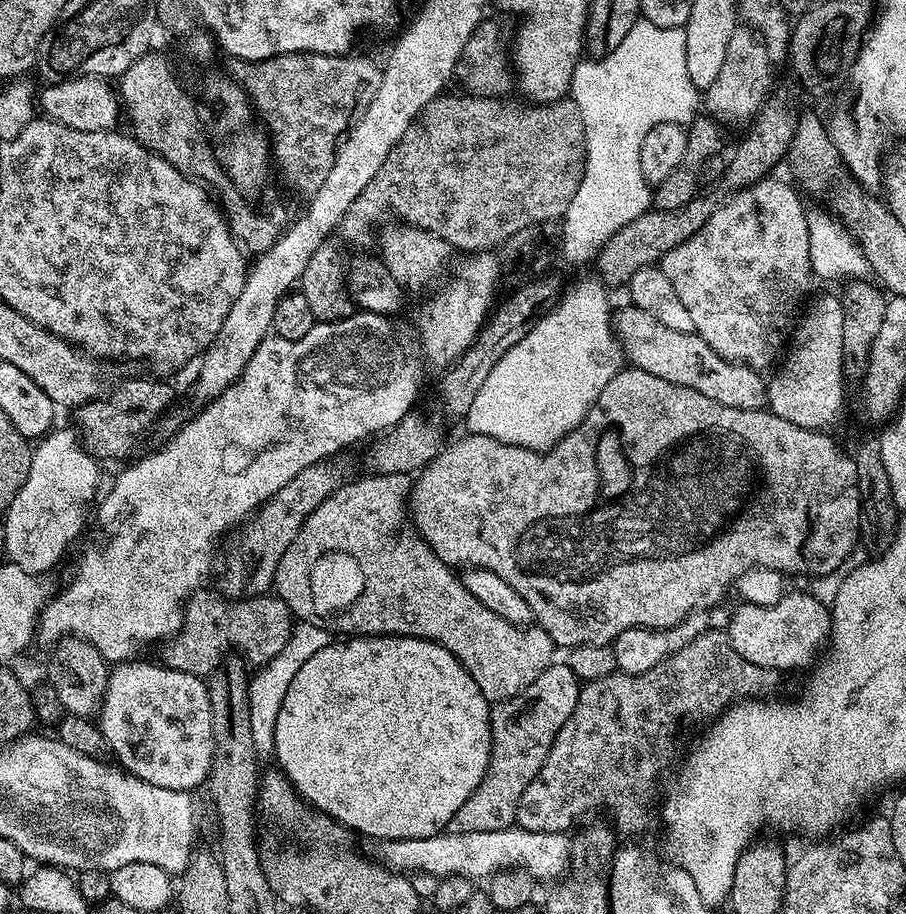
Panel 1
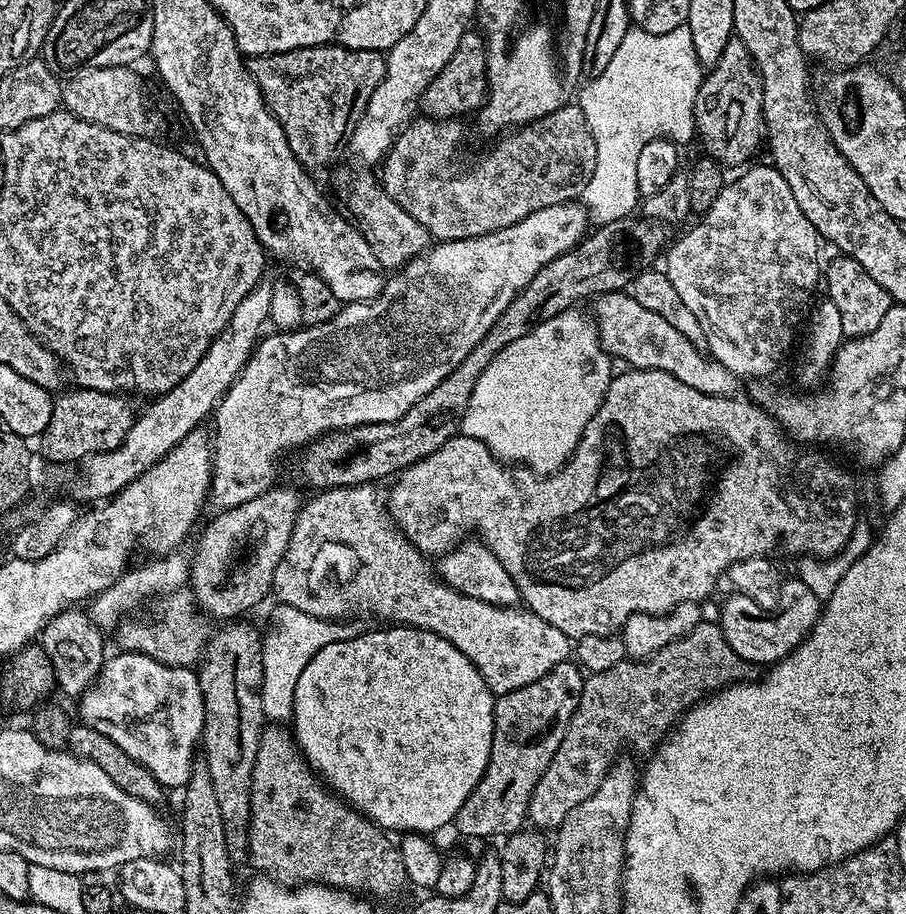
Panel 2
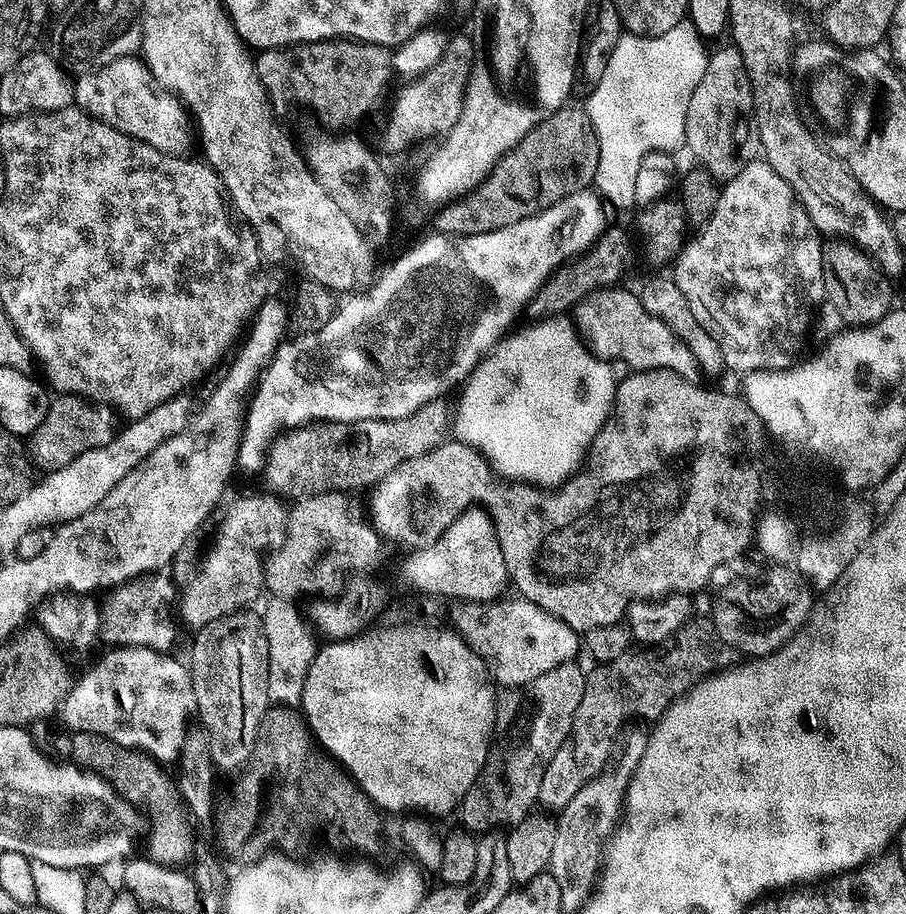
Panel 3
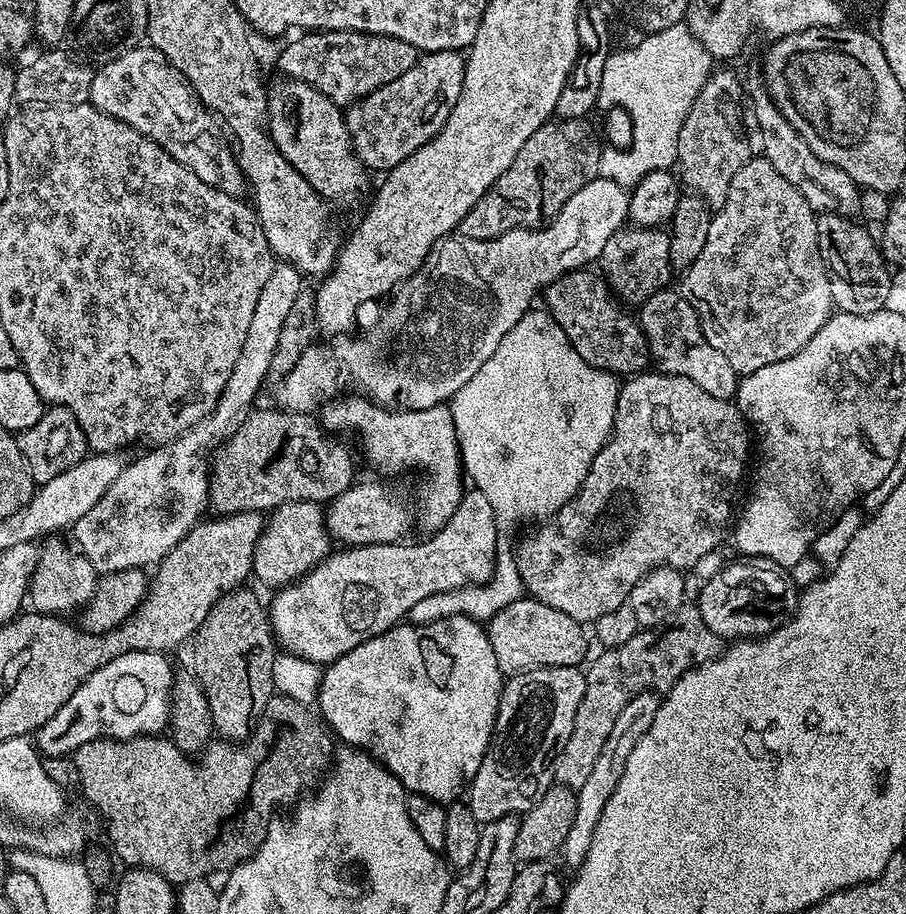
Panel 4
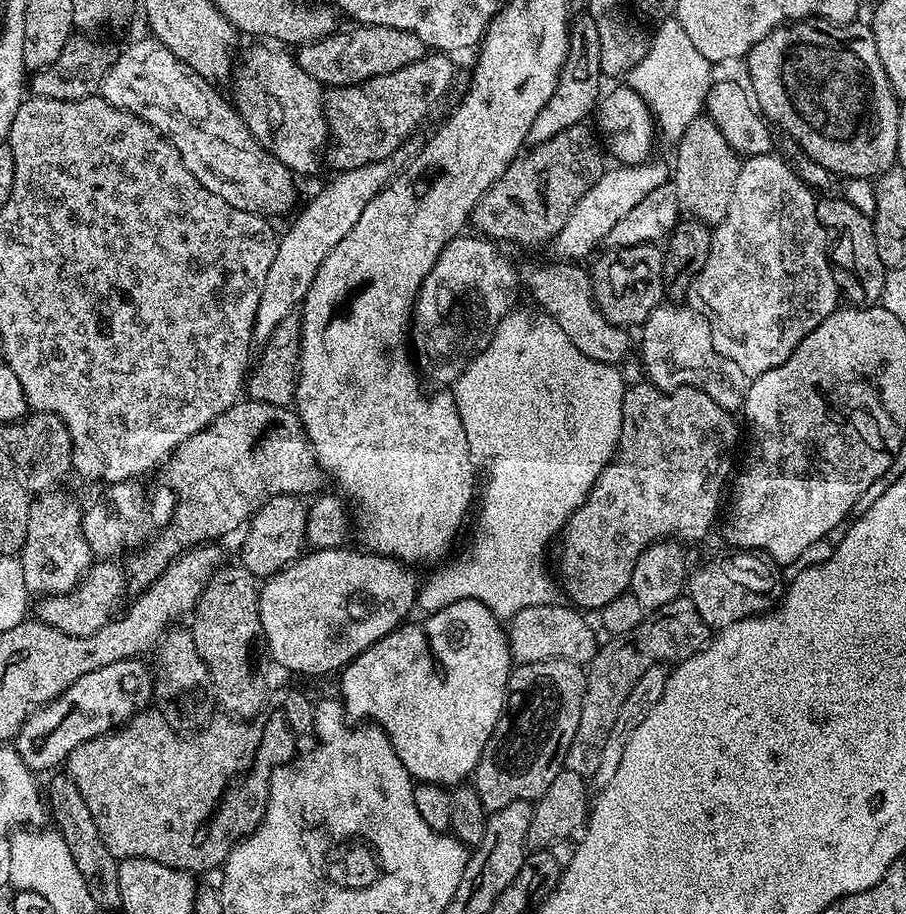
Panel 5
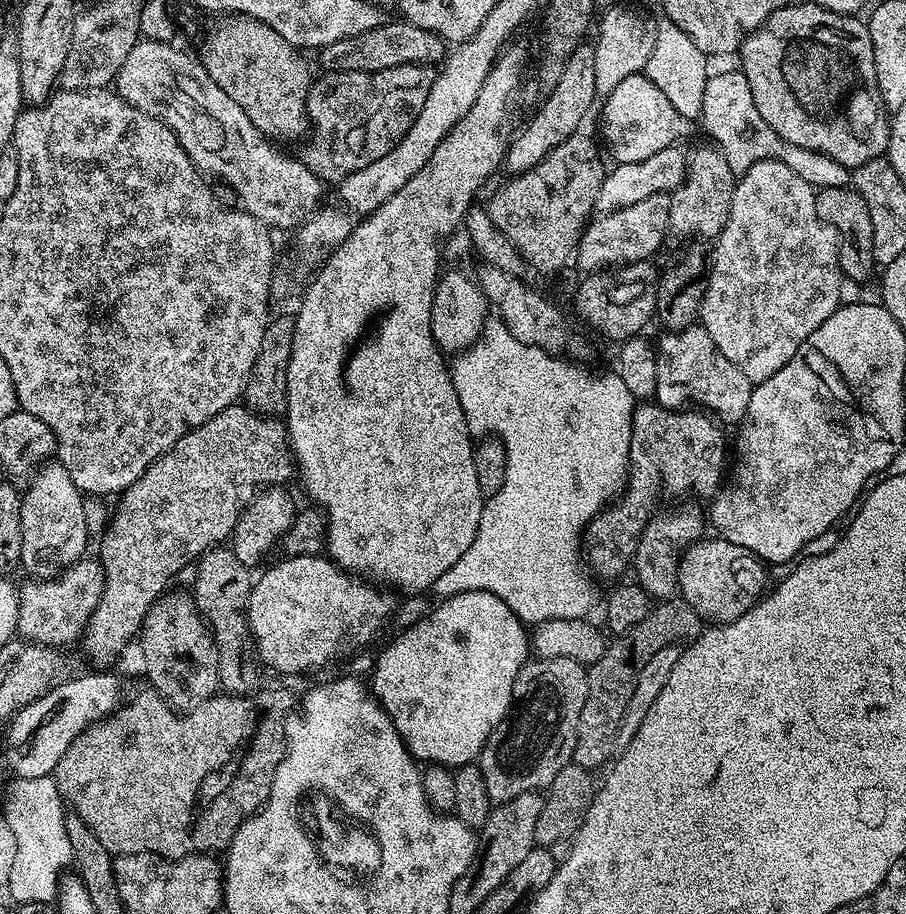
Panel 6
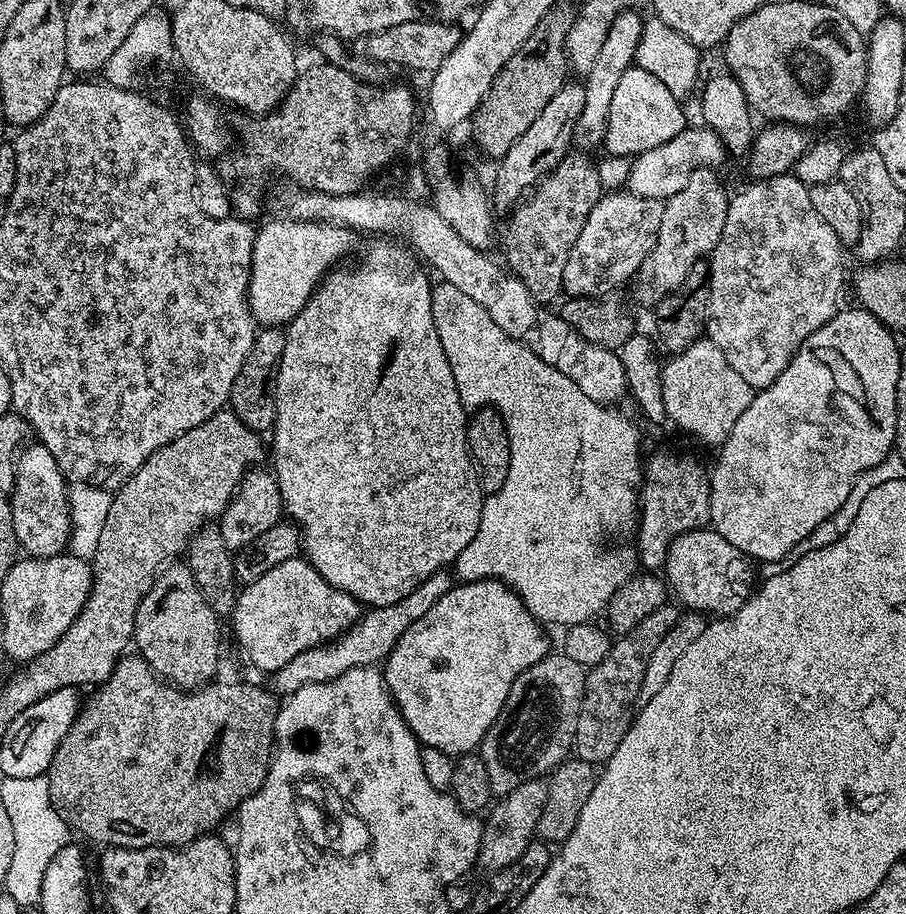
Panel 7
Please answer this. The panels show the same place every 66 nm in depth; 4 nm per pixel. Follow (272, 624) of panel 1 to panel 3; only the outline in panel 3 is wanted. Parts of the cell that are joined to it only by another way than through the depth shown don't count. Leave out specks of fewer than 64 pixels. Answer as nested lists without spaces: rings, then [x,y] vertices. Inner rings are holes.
[[[171,575],[135,576],[111,589],[100,604],[100,640],[108,646],[122,648],[152,648],[167,653],[176,632],[168,625],[168,603],[173,603],[177,590]]]

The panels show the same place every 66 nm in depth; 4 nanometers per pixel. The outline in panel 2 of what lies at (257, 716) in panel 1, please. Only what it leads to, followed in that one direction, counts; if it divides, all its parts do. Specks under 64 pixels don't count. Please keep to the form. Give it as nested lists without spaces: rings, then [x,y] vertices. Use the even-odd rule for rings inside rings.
[[[277,603],[274,606],[270,614],[270,632],[265,633],[261,643],[264,674],[262,695],[267,705],[280,706],[281,714],[288,718],[292,714],[294,692],[299,679],[302,678],[302,672],[306,670],[306,666],[310,666],[310,658],[314,658],[314,654],[318,654],[322,646],[332,644],[335,640],[349,640],[360,636],[366,630],[366,626],[360,620],[346,625],[336,620],[320,620],[289,604]]]

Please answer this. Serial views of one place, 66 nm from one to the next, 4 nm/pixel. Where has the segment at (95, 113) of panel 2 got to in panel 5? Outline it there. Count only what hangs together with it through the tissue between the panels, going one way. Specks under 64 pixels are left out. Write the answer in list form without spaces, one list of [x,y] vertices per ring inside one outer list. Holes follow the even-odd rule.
[[[146,36],[117,53],[115,62],[104,75],[100,94],[116,109],[126,109],[154,126],[178,150],[186,170],[206,190],[218,195],[230,206],[268,218],[290,211],[296,204],[297,177],[254,138],[235,105],[215,88],[211,81],[202,78],[196,70],[182,62],[164,43],[153,36]]]

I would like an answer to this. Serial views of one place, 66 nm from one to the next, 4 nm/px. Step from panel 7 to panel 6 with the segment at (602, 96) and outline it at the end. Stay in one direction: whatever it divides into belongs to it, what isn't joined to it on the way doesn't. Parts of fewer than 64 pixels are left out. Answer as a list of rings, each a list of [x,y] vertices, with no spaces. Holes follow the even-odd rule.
[[[614,6],[603,14],[593,43],[597,95],[610,94],[624,78],[643,71],[656,45],[659,25],[659,21],[652,15],[632,6]]]

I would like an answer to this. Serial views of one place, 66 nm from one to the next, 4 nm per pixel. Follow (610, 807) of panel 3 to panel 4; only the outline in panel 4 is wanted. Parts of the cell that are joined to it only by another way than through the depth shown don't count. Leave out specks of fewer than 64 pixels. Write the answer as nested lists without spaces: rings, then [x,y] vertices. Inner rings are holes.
[[[649,690],[640,692],[626,706],[622,706],[622,714],[614,721],[614,730],[610,730],[610,738],[606,738],[606,746],[602,746],[602,754],[598,754],[598,762],[594,762],[594,770],[586,777],[586,782],[576,792],[577,809],[574,815],[574,824],[567,835],[562,849],[562,857],[572,870],[579,869],[580,863],[588,857],[590,844],[594,838],[594,830],[598,826],[598,820],[602,818],[602,810],[606,802],[610,802],[610,796],[614,794],[614,788],[618,786],[618,778],[622,778],[622,770],[626,766],[626,758],[630,758],[630,750],[650,730],[650,722],[654,722],[654,714],[658,710],[661,697]]]

